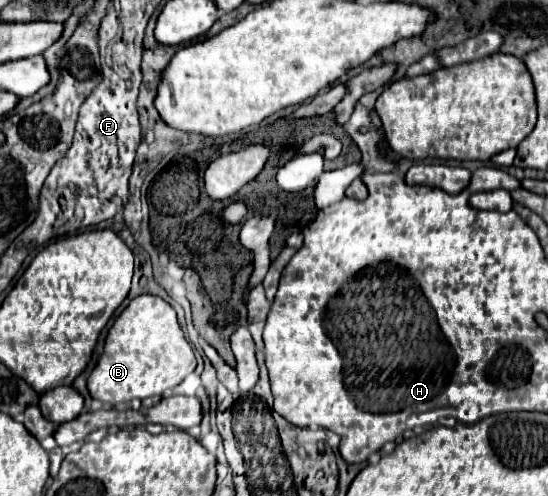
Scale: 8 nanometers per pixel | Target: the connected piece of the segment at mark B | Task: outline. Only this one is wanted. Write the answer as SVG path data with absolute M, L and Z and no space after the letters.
M142 294L142 296L136 296L124 308L124 312L116 318L112 328L108 330L104 352L102 352L96 368L92 370L92 374L88 378L88 390L90 390L92 398L96 398L104 404L130 402L134 398L142 400L148 396L160 396L168 388L178 386L190 372L194 372L194 368L196 368L196 356L194 356L190 342L184 336L184 330L178 324L175 310L168 302L164 302L158 296Z

